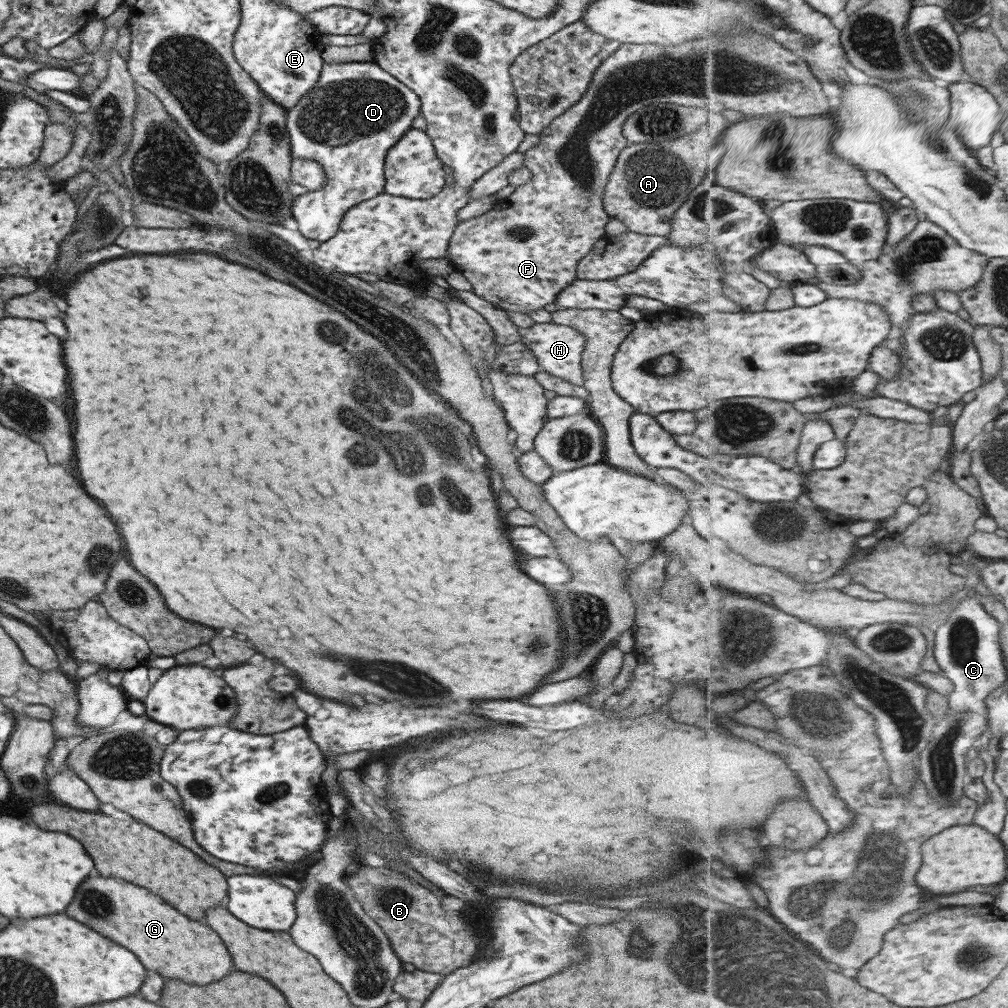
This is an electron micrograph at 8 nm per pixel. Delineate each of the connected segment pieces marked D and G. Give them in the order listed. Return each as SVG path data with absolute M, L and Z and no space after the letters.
M376 62L324 63L317 83L303 96L298 104L287 109L287 129L294 159L312 159L324 169L327 181L316 191L295 197L293 218L302 236L318 240L330 240L339 232L343 214L359 202L374 198L385 192L384 165L389 148L412 127L412 121L421 114L421 100L405 84L396 80Z
M102 876L86 878L86 884L80 884L78 896L74 896L66 914L128 948L138 956L146 970L156 970L165 979L176 978L191 986L204 986L232 972L232 958L216 932L188 920L178 910L170 908L160 896L126 880Z

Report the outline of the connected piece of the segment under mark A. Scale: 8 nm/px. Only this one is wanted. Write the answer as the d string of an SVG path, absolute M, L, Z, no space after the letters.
M708 124L702 130L682 135L677 139L666 139L657 144L629 143L618 155L615 167L610 173L603 194L603 207L611 218L624 222L629 231L648 236L669 236L674 213L690 196L692 189L698 186L706 176L711 176L714 161L722 148L723 130Z

